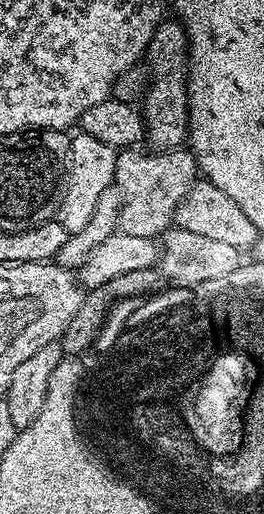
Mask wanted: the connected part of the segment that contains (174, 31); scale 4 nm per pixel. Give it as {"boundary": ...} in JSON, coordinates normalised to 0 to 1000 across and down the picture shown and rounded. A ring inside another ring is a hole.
{"boundary":[[[678,39],[610,41],[561,86],[557,119],[568,156],[538,191],[545,265],[587,296],[633,298],[686,288],[712,265],[712,70]]]}

